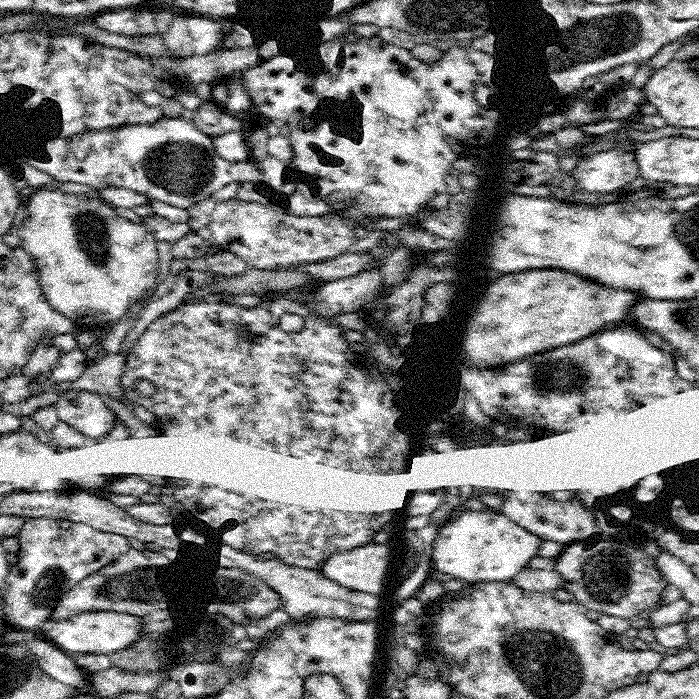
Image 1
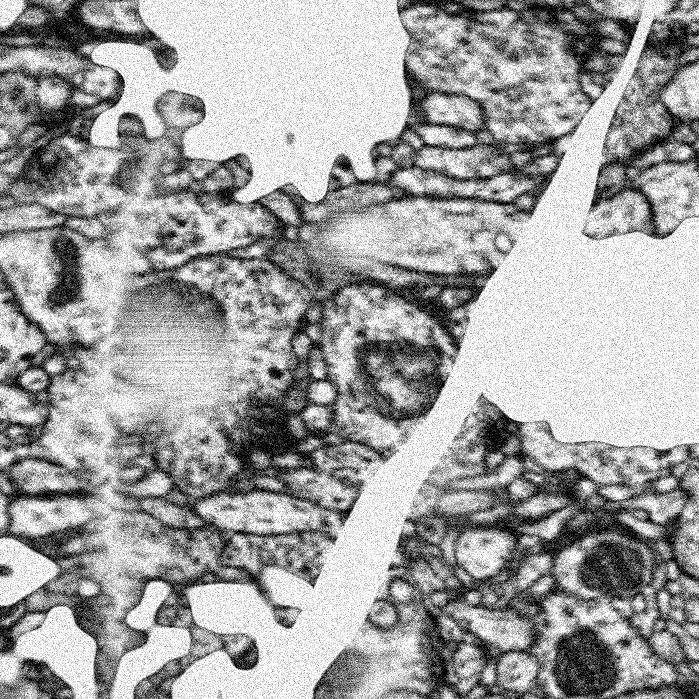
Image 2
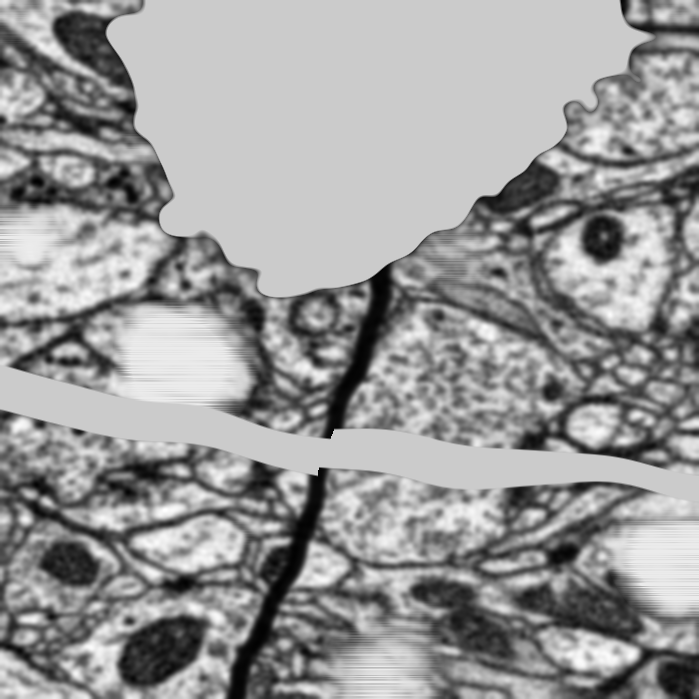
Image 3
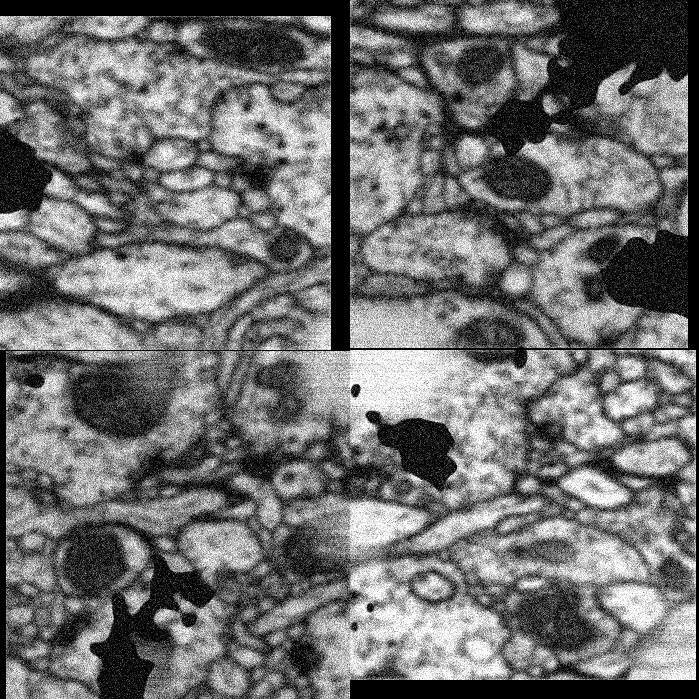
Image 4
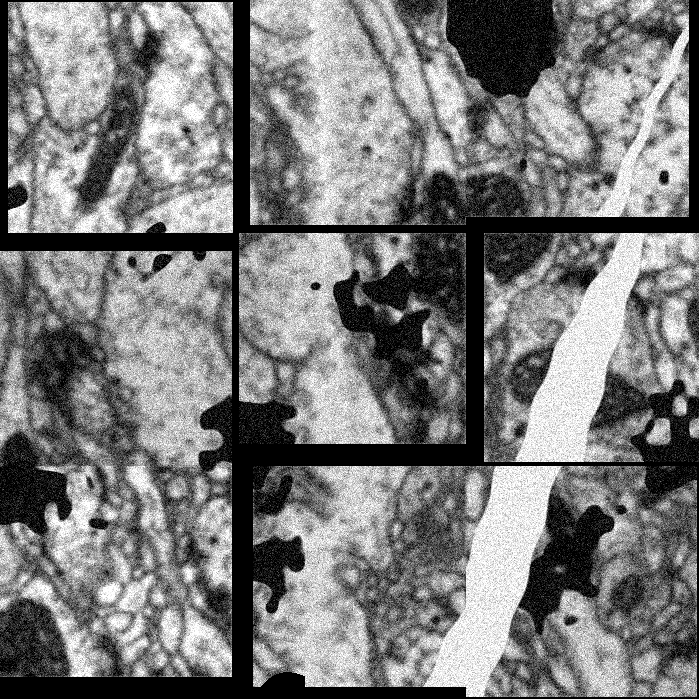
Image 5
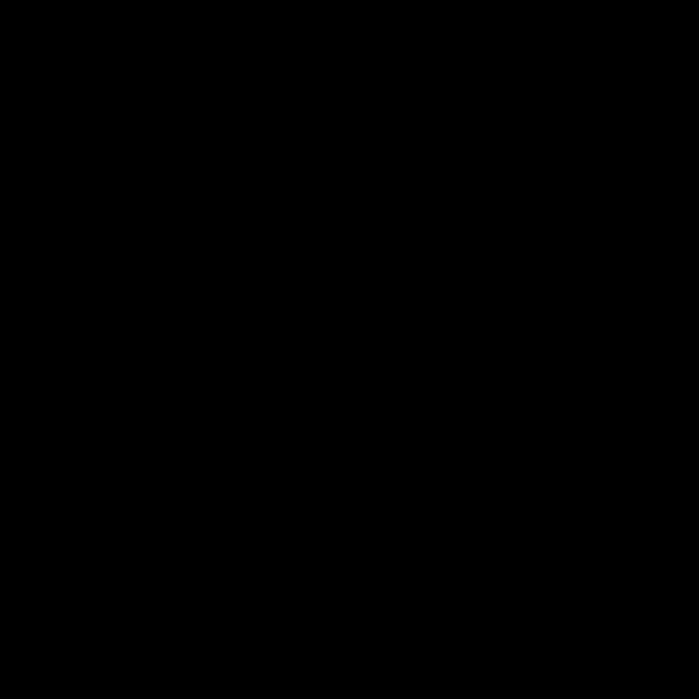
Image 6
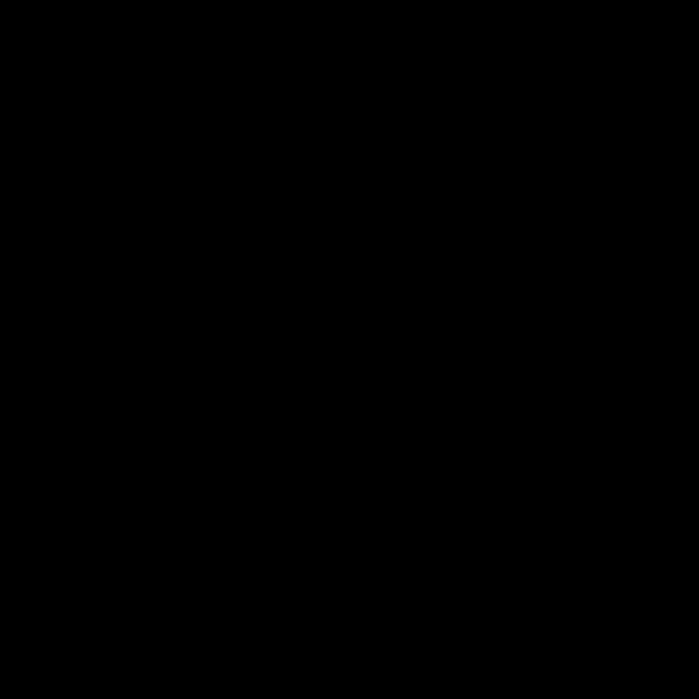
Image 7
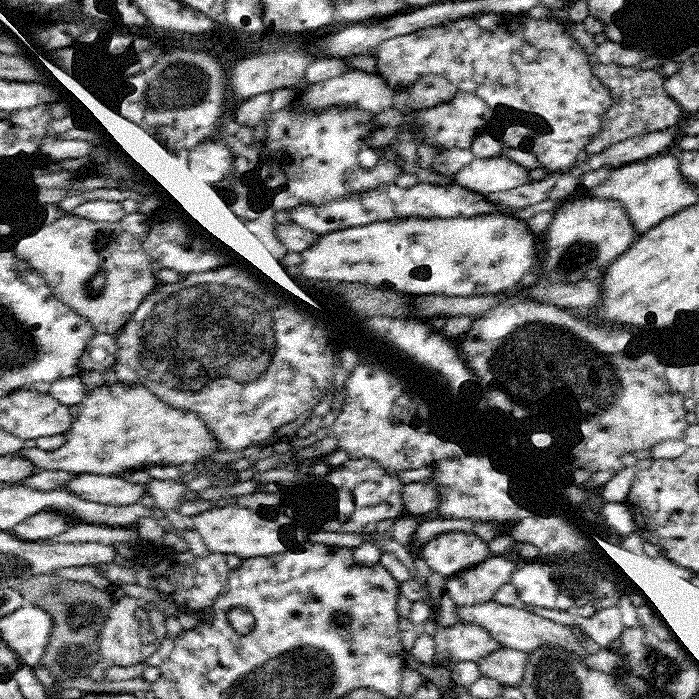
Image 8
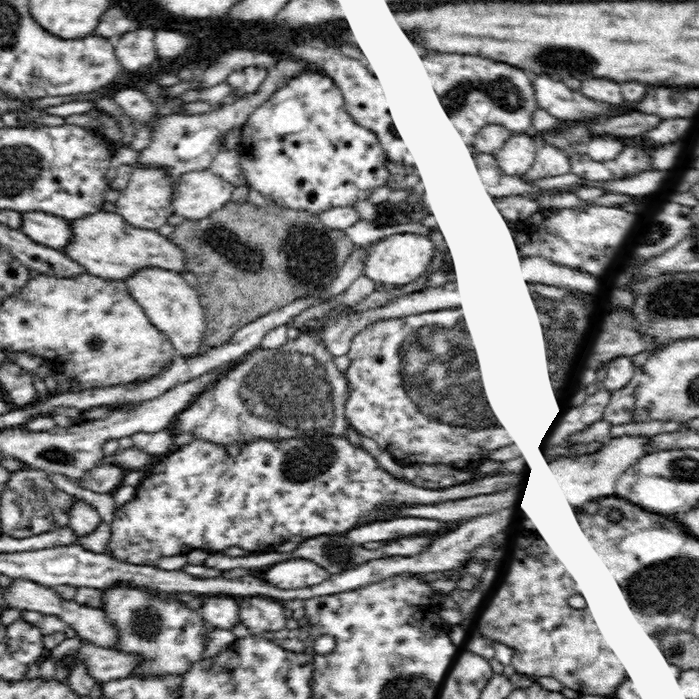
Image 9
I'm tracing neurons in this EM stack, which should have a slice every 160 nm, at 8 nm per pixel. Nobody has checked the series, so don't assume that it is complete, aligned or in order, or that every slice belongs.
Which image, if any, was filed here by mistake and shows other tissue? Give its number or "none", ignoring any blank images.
5

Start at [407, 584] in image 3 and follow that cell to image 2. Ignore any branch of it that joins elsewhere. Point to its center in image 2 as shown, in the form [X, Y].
[136, 545]

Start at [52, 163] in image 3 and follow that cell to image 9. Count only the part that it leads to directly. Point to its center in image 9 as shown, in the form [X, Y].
[172, 307]

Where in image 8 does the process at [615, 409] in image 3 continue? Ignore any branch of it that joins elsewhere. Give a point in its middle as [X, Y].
[32, 416]

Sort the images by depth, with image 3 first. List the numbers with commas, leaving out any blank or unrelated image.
3, 1, 4, 2, 8, 9

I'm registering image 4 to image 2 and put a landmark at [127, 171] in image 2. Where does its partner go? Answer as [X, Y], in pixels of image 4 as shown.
[538, 170]

